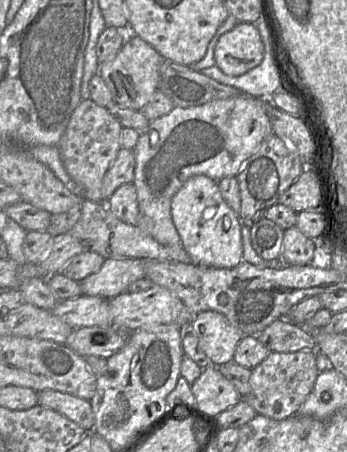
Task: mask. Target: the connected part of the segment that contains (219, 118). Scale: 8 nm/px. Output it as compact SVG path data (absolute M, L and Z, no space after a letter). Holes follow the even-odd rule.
M240 94L227 99L217 99L199 106L174 107L168 114L150 121L148 127L140 131L139 139L134 147L135 169L133 184L138 199L137 226L147 235L162 245L175 246L181 244L180 236L171 216L171 200L184 183L196 175L205 175L215 181L225 177L236 177L243 162L250 158L261 143L272 132L267 102L270 99L259 99L247 94ZM151 132L158 132L158 139L150 141Z

